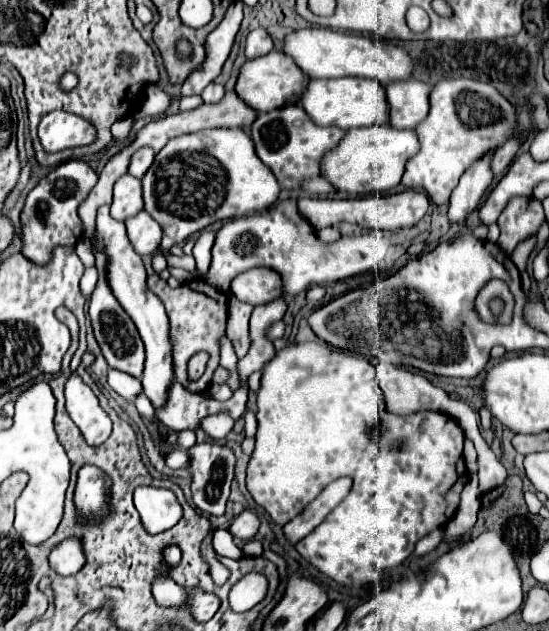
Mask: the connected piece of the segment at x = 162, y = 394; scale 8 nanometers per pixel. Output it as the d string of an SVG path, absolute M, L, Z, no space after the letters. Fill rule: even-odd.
M99 207L97 211L97 229L95 229L95 247L97 251L107 255L107 283L119 301L119 305L125 309L125 313L133 319L135 327L139 329L139 335L145 343L145 371L141 377L143 393L151 399L155 409L161 409L167 405L169 389L173 383L173 345L169 341L169 317L165 313L165 307L161 305L161 299L147 287L147 271L141 261L141 255L133 249L127 229L121 221L115 221L109 215L109 207Z

